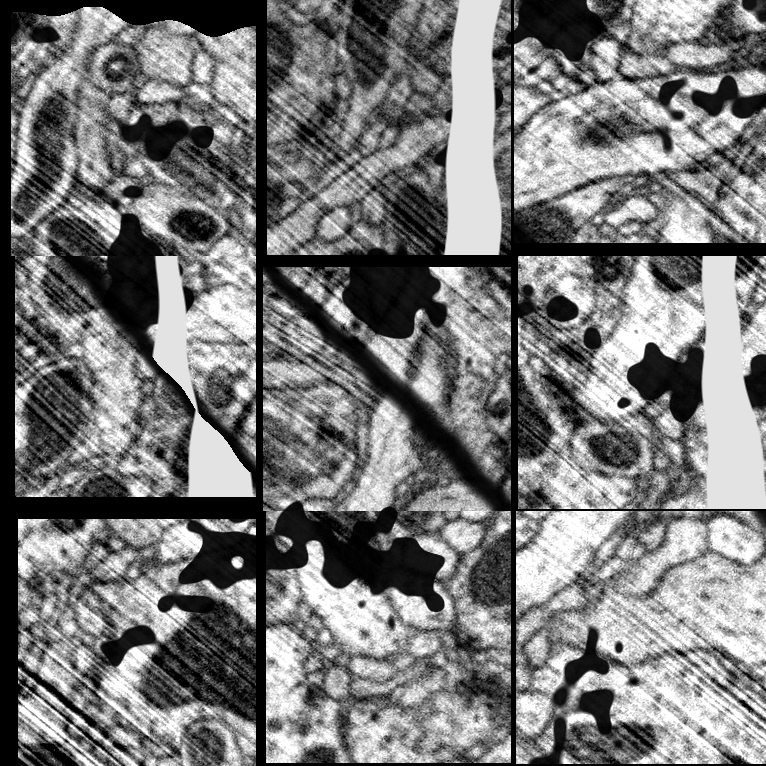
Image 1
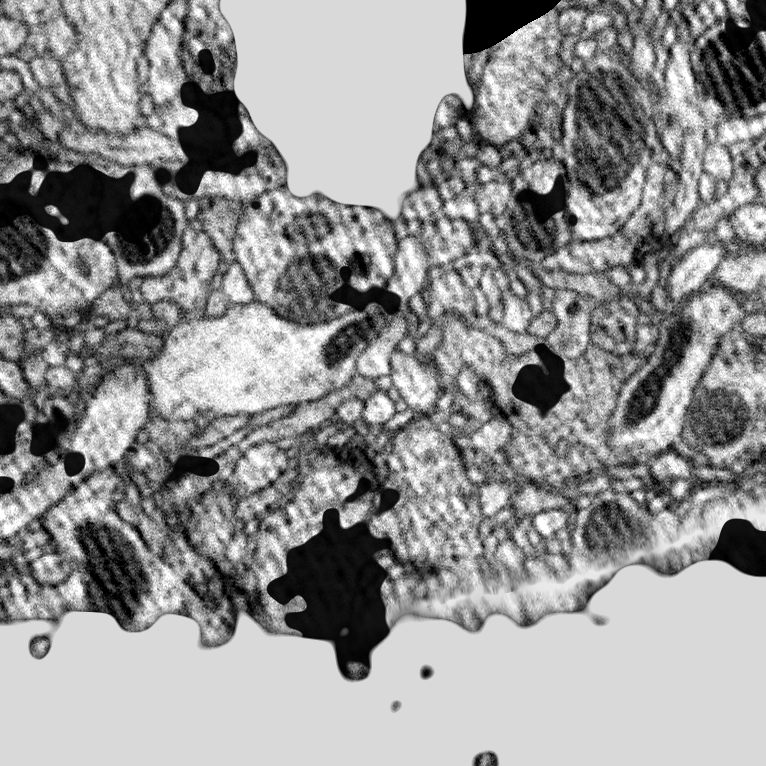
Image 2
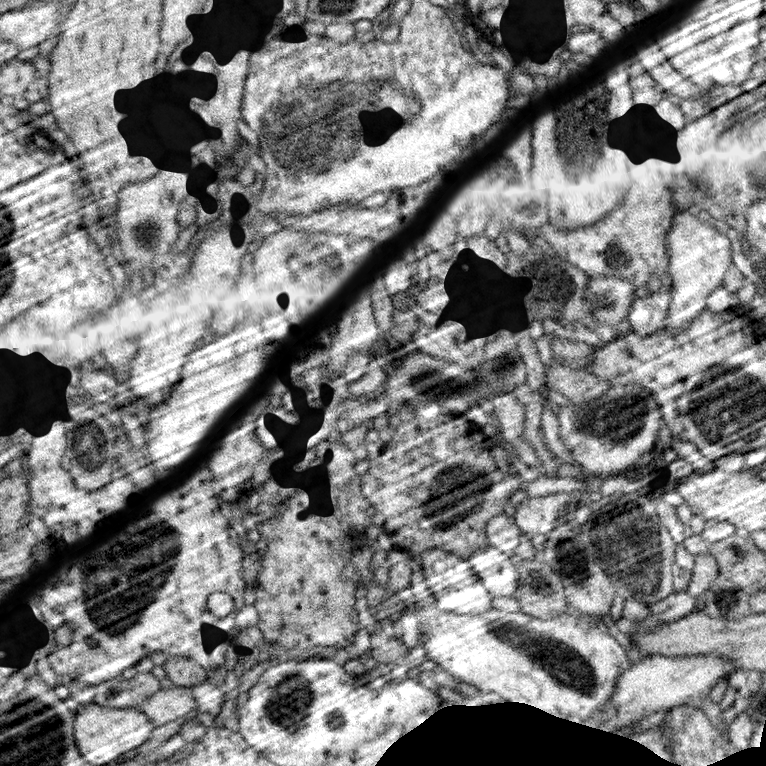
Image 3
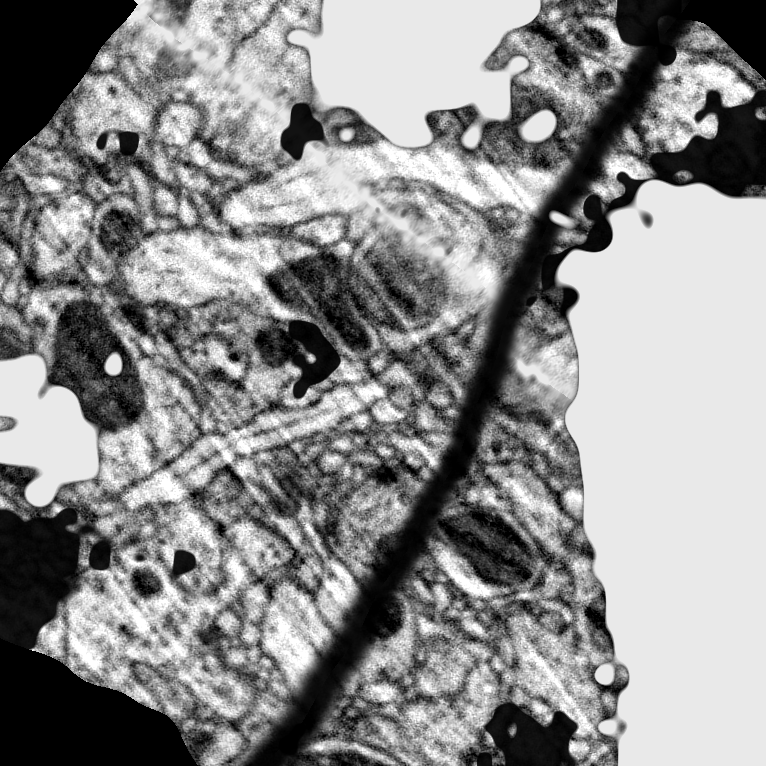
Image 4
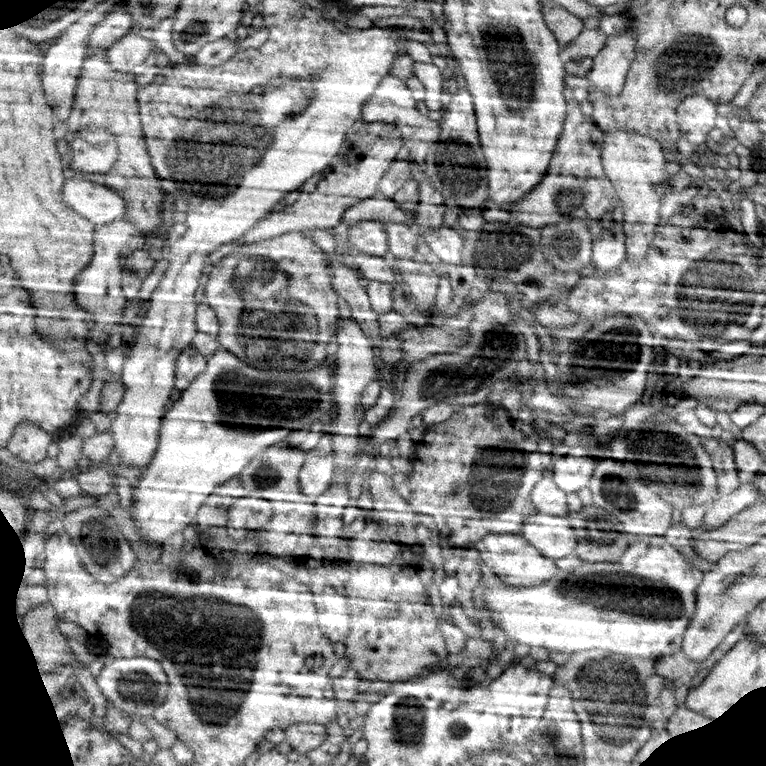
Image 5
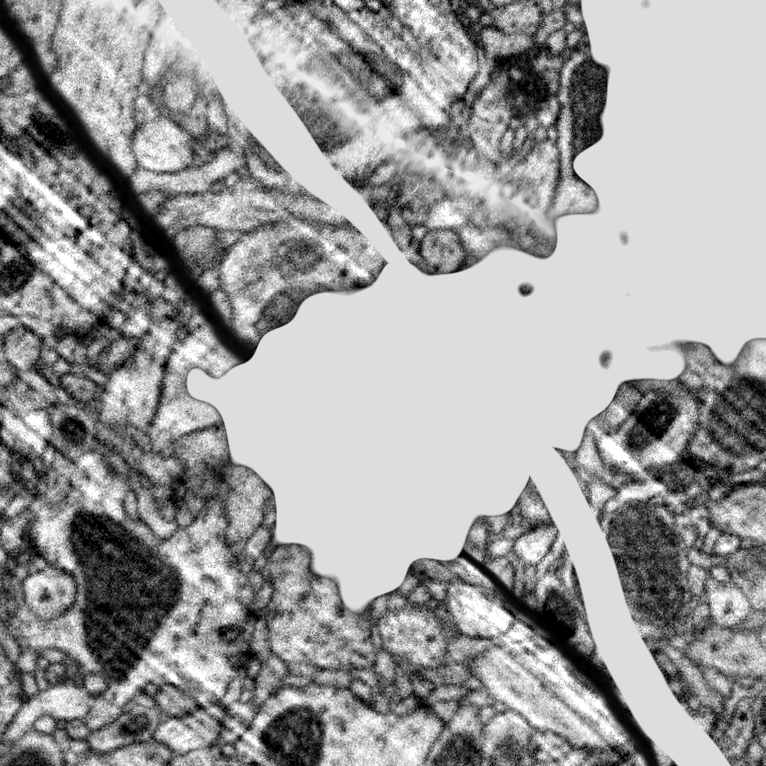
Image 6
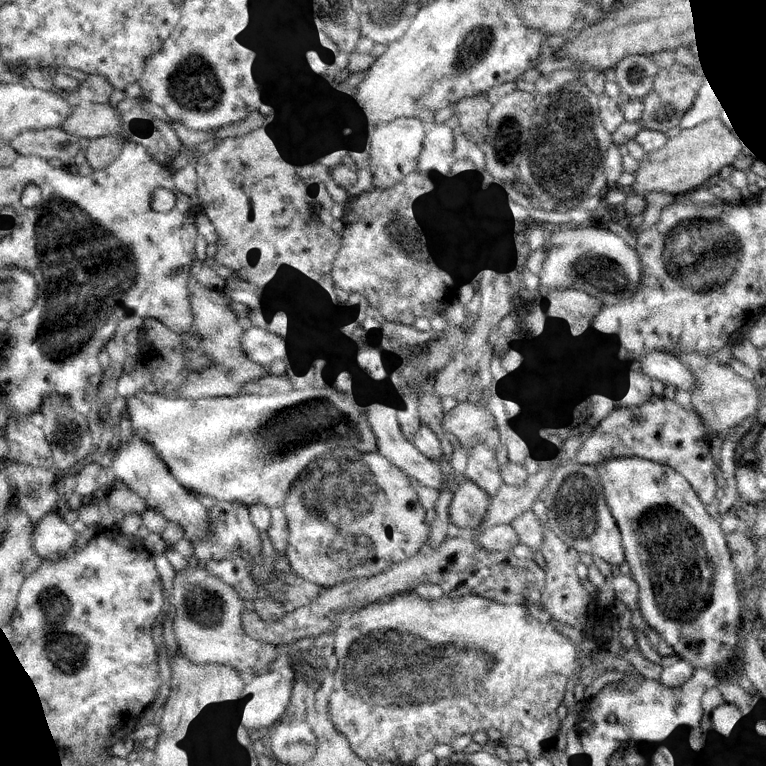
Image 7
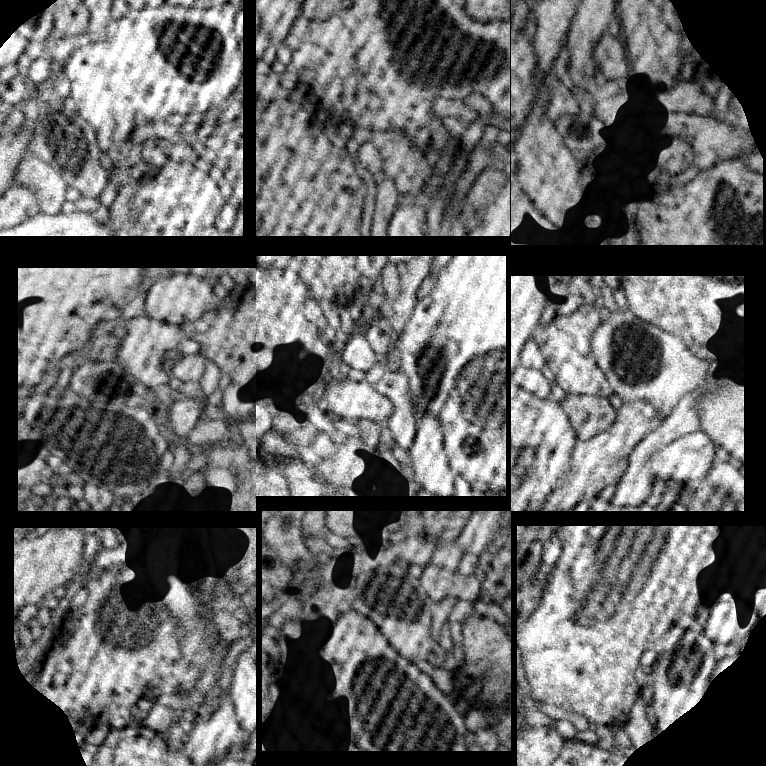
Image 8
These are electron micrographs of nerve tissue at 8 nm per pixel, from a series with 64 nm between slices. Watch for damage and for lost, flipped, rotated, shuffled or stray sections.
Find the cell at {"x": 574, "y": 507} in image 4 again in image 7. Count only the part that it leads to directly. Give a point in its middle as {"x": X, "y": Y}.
{"x": 672, "y": 371}

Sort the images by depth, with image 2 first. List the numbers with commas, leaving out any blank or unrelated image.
2, 8, 6, 7, 3, 5, 1, 4

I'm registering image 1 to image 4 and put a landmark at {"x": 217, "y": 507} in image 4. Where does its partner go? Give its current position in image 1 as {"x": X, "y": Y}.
{"x": 435, "y": 744}

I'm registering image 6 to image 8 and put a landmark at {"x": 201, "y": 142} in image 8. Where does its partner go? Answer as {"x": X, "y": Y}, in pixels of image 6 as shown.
{"x": 360, "y": 667}

